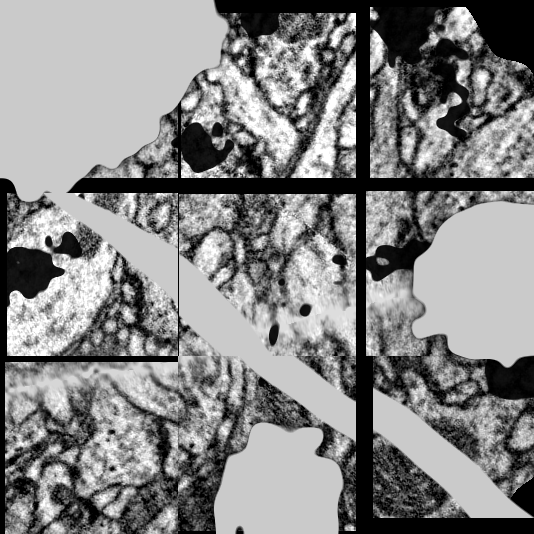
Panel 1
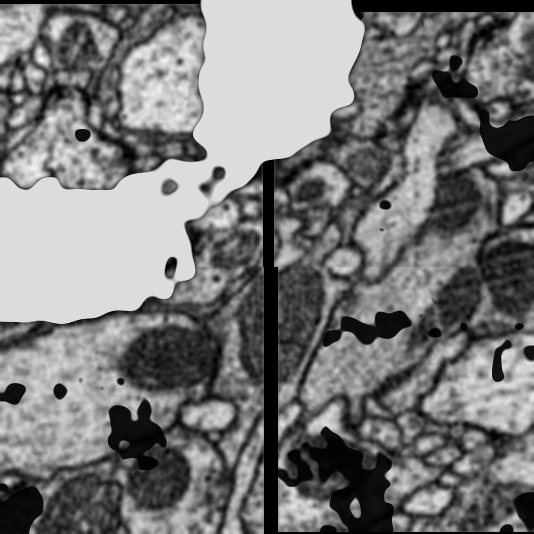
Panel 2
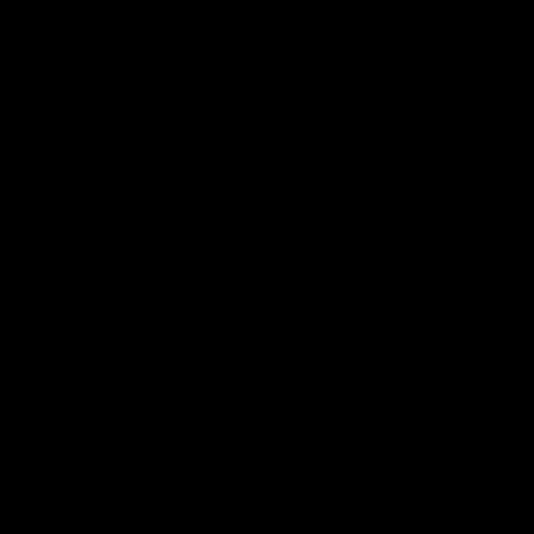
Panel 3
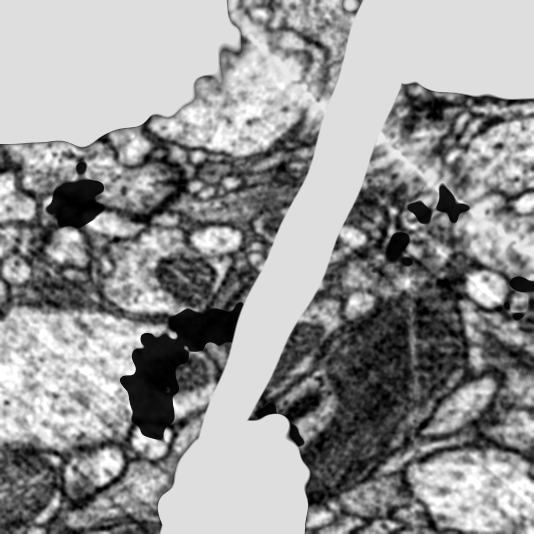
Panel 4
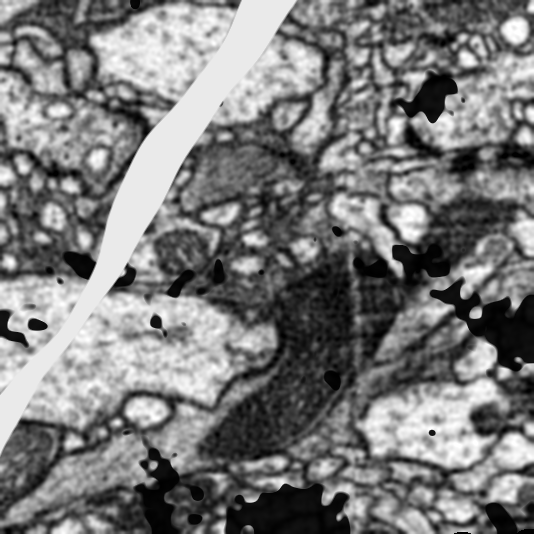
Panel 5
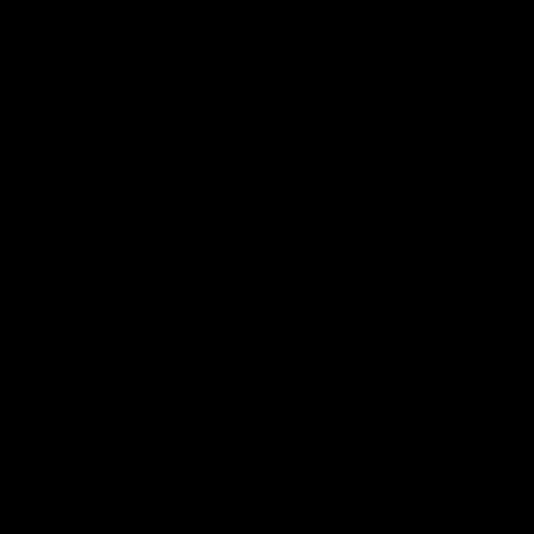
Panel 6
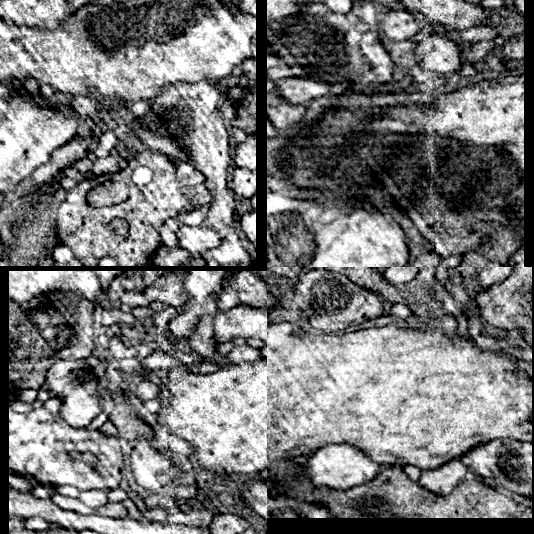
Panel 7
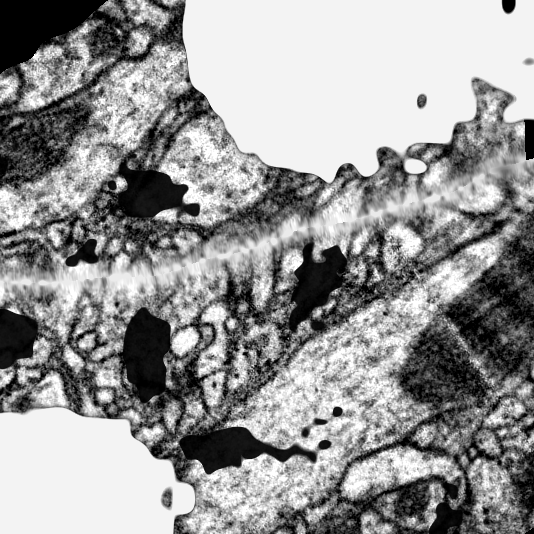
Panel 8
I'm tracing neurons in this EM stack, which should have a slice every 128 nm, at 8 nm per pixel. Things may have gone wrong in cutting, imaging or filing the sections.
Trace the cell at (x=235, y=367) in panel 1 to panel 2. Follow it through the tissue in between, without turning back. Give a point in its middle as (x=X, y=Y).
(x=315, y=221)

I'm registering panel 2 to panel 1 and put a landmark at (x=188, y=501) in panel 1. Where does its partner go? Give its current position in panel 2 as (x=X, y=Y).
(x=128, y=341)

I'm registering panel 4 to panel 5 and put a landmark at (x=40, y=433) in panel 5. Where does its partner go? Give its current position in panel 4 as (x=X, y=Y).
(x=52, y=461)

